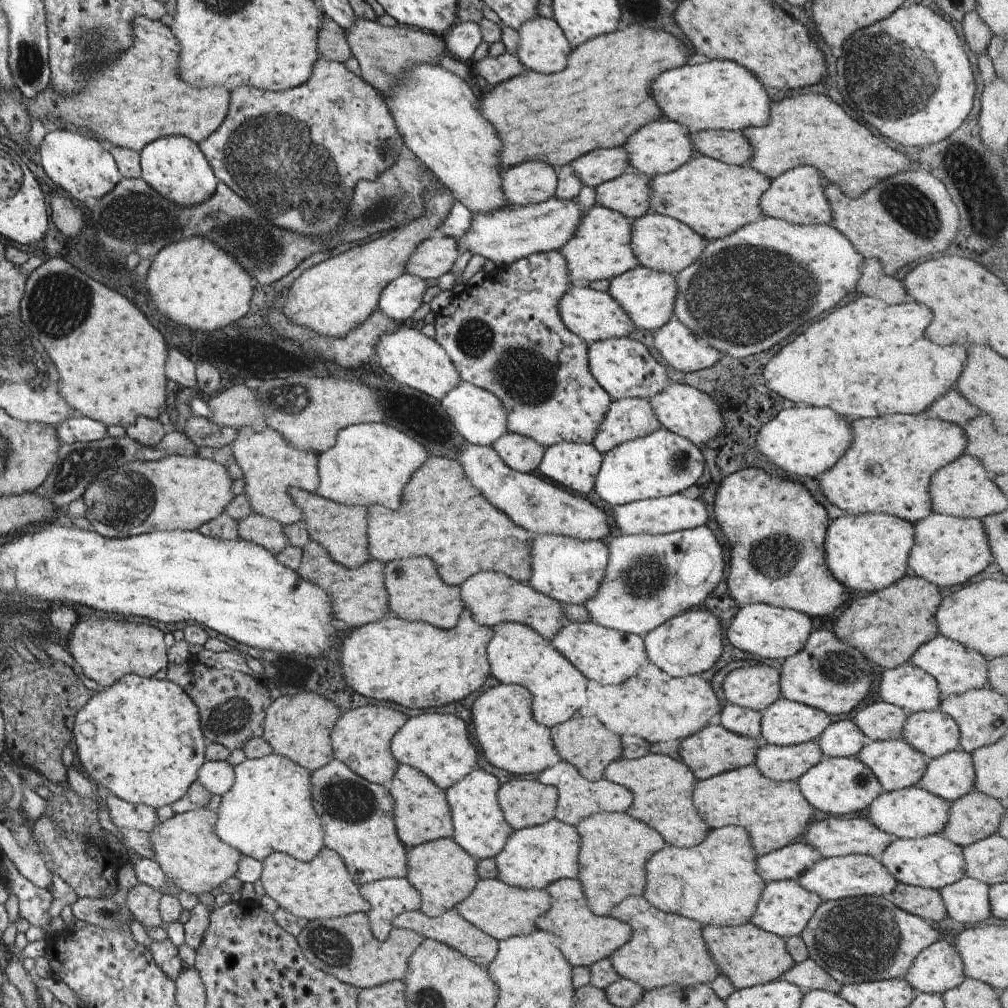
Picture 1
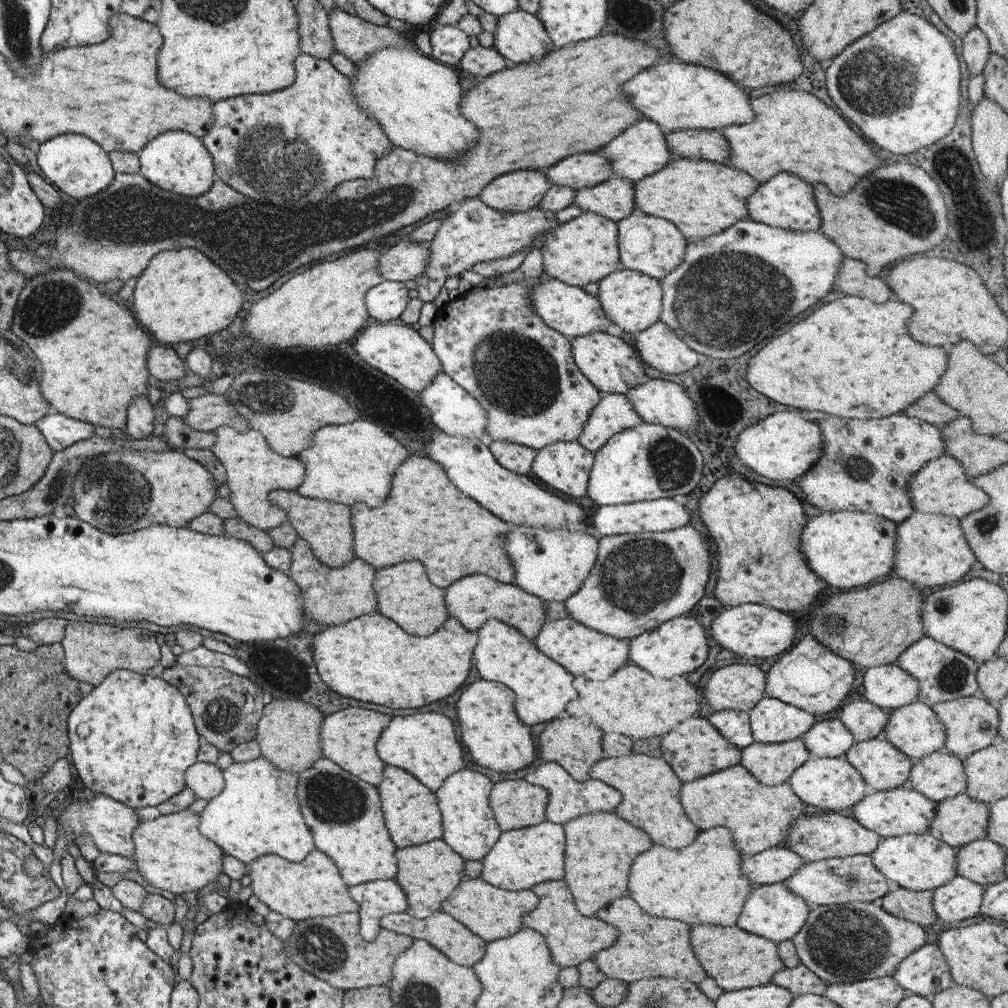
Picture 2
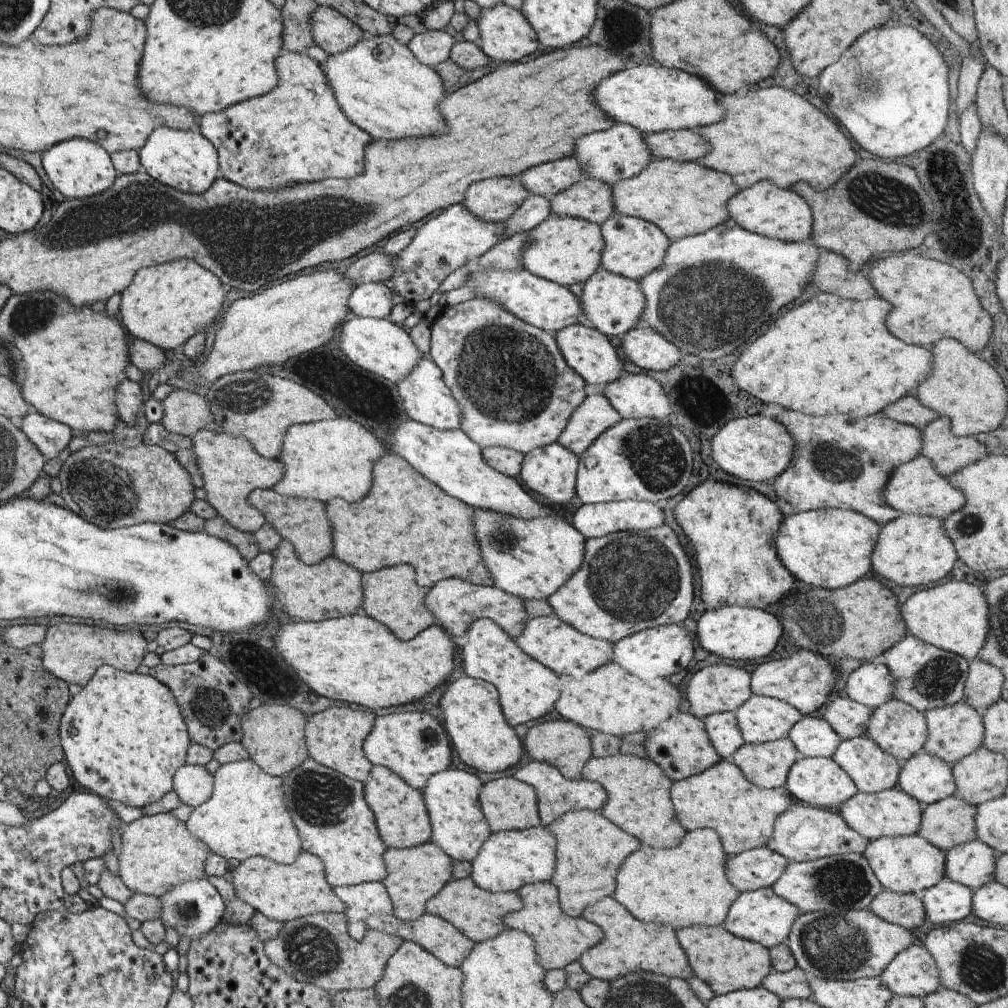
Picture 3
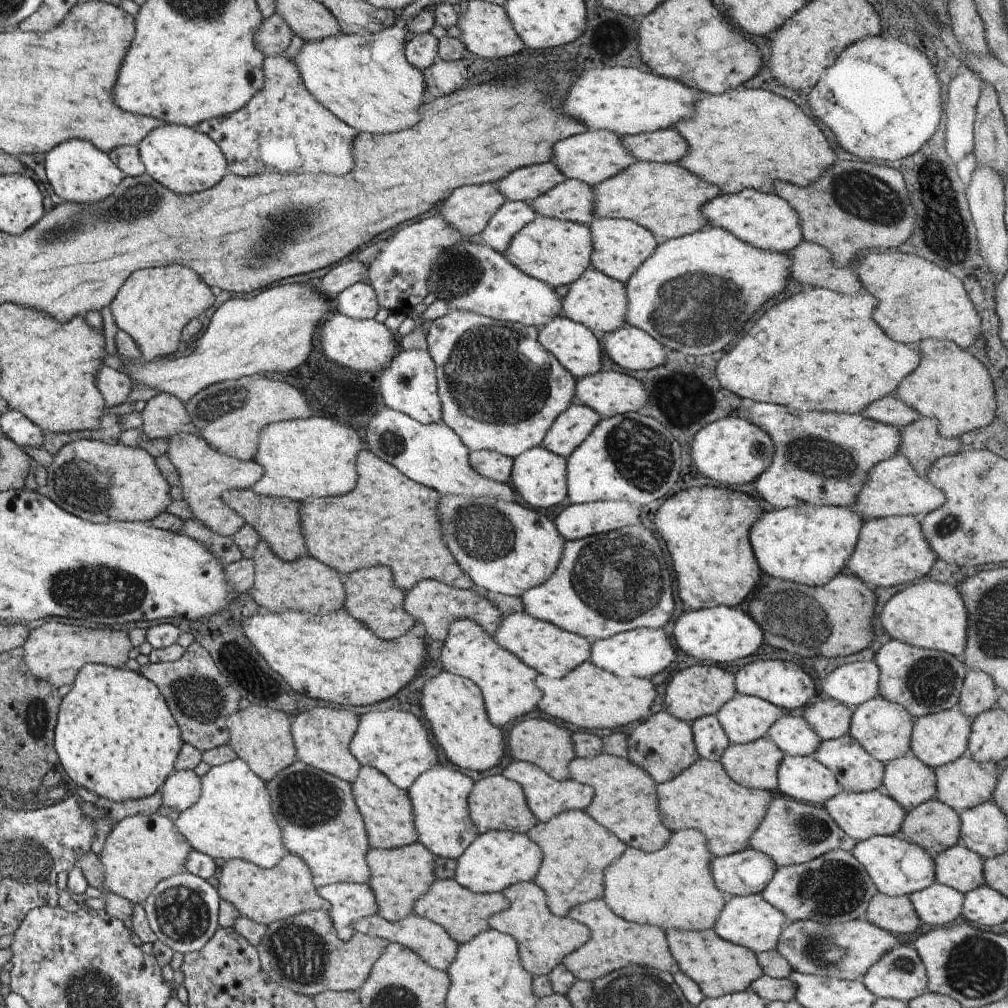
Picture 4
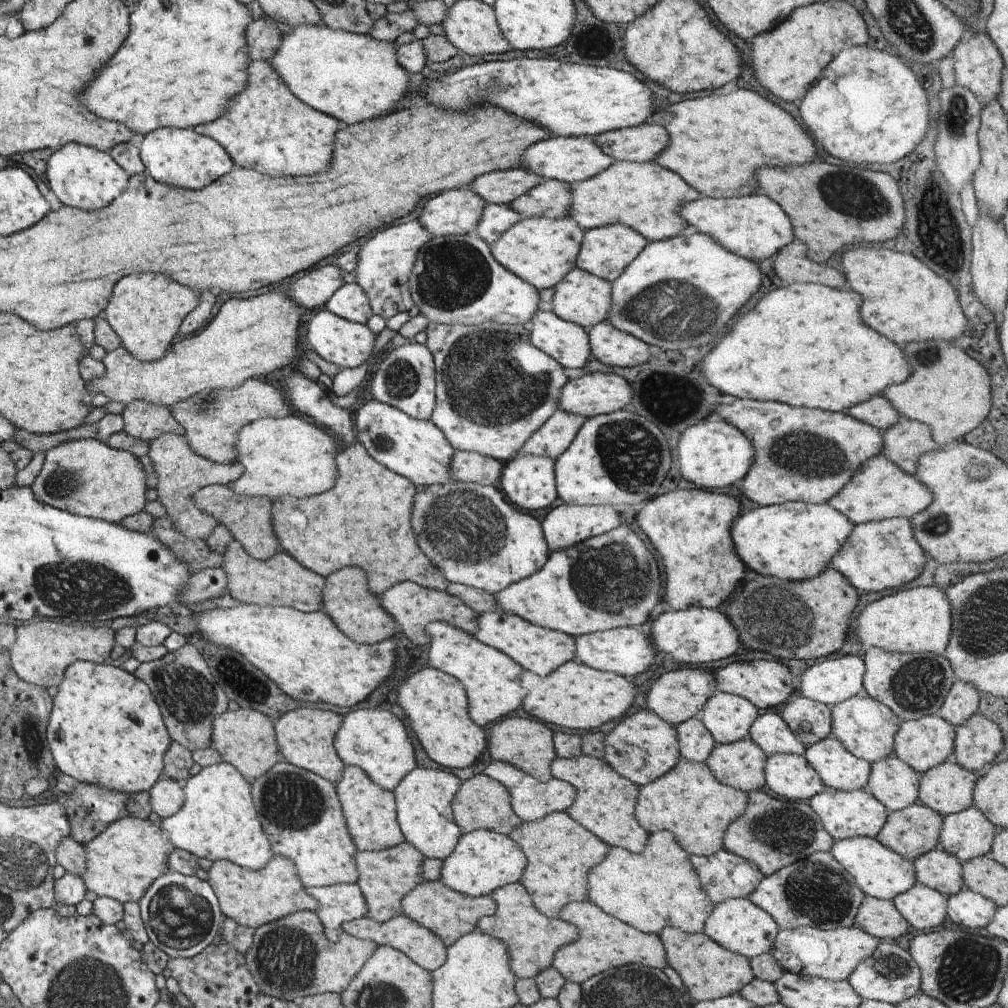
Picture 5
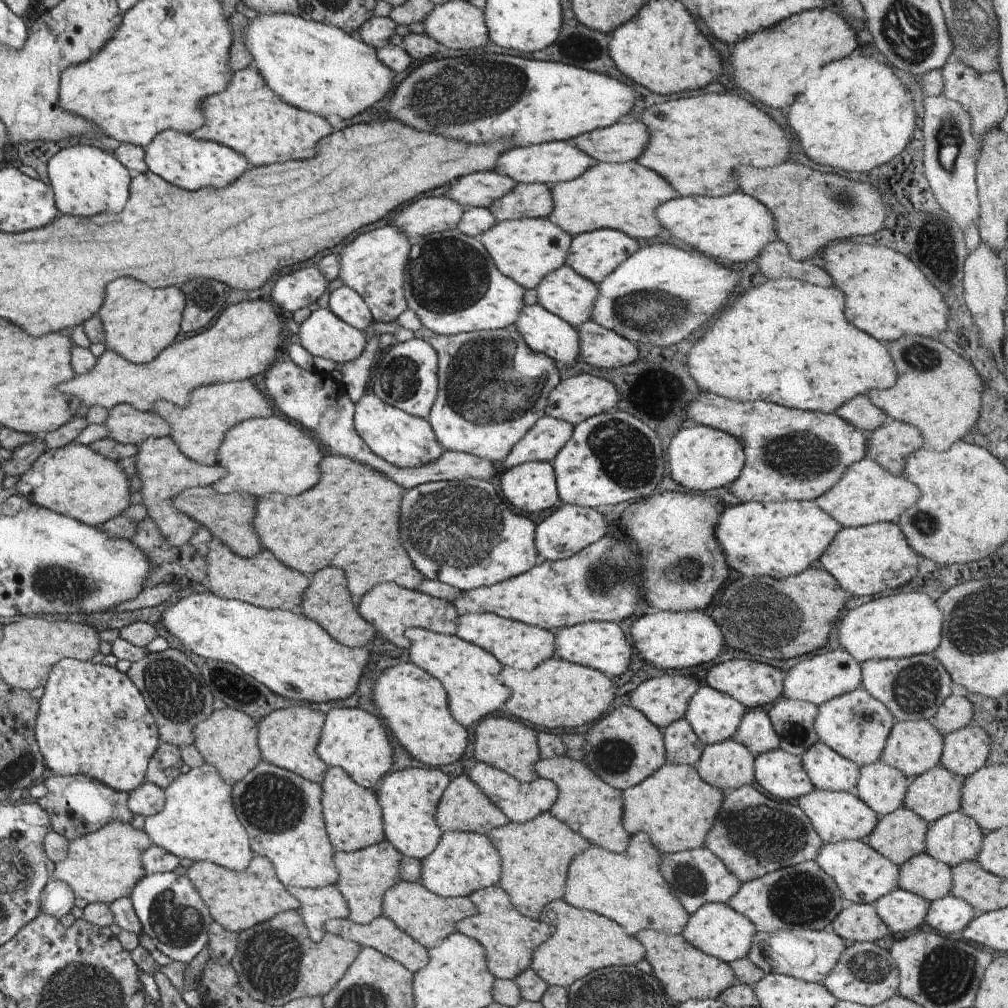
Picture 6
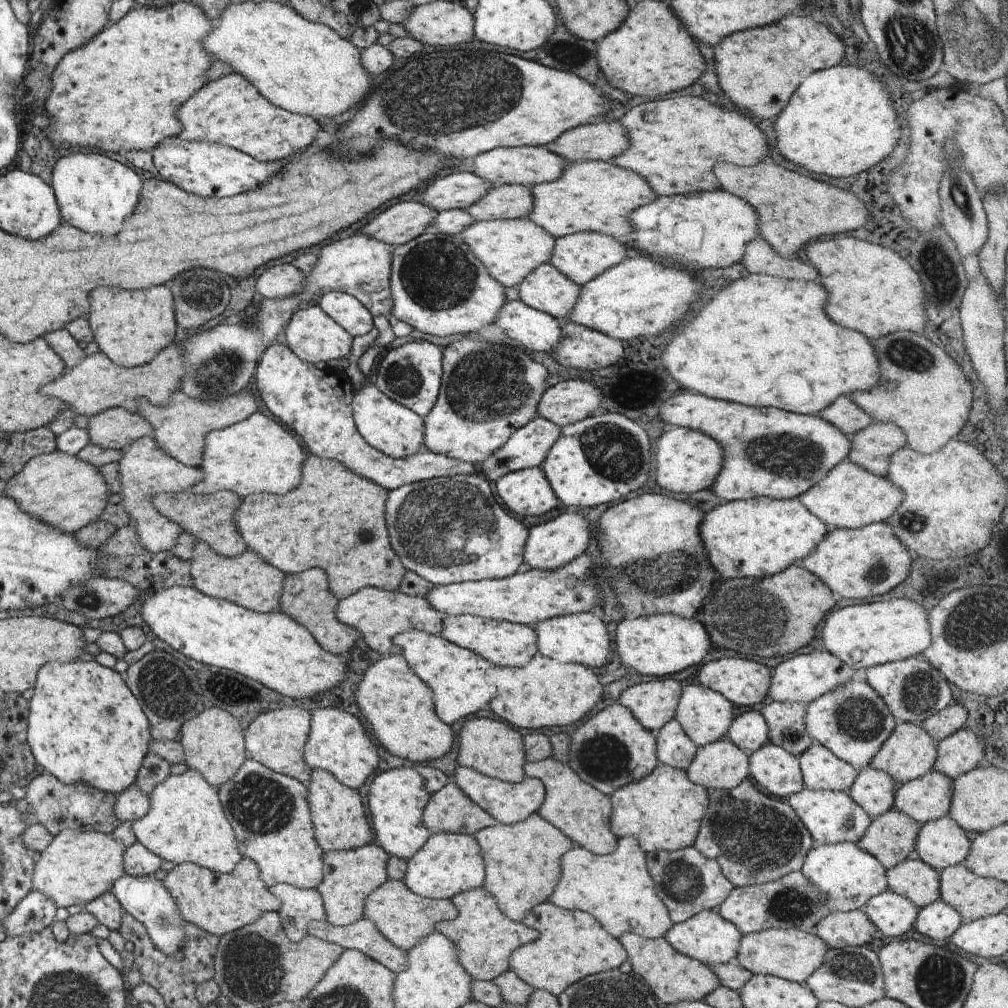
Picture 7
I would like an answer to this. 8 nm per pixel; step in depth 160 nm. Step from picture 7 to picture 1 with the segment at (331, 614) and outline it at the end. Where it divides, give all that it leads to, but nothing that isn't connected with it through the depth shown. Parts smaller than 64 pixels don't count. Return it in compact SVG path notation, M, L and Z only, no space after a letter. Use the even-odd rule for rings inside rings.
M430 556L404 558L386 563L384 584L389 598L390 615L404 620L422 621L436 628L454 628L465 609L461 599L461 588L446 584L438 574L437 566Z

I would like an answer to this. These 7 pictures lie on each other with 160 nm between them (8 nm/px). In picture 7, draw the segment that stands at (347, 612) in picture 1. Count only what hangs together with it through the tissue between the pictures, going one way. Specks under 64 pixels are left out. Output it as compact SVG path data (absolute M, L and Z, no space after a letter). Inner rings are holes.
M201 541L193 550L191 575L193 583L201 593L209 597L234 601L236 604L252 609L256 612L271 613L281 606L282 586L284 586L284 572L266 564L262 555L252 550L235 557L225 557L216 552L208 543Z

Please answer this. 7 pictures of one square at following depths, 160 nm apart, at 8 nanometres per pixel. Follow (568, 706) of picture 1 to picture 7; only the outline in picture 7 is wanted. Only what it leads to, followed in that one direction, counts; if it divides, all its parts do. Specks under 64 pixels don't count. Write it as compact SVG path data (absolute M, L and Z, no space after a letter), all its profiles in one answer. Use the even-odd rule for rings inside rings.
M418 629L398 633L394 644L403 650L410 668L432 689L436 714L449 725L468 718L490 704L496 688L487 680L487 672L494 666L475 652L446 640L442 635L431 635Z

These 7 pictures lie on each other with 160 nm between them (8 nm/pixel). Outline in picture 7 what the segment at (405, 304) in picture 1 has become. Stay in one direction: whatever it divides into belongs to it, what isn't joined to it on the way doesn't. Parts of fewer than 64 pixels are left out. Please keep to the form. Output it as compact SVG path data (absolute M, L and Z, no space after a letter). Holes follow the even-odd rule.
M330 291L320 300L322 310L353 337L368 334L376 324L368 309L351 294Z

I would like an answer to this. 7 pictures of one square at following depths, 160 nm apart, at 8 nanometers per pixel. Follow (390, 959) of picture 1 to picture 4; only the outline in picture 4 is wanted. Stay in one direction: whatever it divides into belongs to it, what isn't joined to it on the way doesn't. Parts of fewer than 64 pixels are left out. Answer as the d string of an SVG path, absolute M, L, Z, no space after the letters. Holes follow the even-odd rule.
M325 908L305 911L271 923L256 948L262 970L268 974L270 980L313 998L327 991L358 991L388 944L382 938L362 932L355 932L350 940L342 942L336 936L334 924Z

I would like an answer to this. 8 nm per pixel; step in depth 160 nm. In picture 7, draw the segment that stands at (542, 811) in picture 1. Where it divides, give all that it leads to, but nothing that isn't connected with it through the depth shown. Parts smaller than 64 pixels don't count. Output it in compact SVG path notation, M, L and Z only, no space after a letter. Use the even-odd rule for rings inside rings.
M450 779L426 803L423 823L434 833L475 835L479 830L494 826L497 820L480 808Z

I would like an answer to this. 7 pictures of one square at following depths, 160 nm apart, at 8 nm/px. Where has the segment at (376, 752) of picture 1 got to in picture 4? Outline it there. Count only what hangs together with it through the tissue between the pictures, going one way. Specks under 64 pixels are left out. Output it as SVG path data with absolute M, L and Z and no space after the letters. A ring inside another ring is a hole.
M312 708L303 710L300 714L292 717L290 732L297 748L297 761L304 762L313 768L322 770L327 774L336 776L348 783L354 782L360 770L358 760L350 754L348 744L358 728L358 717L352 710L342 708Z

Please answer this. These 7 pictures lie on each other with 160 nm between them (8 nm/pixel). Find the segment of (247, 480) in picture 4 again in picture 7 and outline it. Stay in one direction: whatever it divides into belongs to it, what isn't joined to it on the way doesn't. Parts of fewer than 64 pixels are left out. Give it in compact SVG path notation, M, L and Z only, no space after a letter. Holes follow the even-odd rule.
M142 437L124 449L123 458L120 460L119 476L123 484L120 493L123 498L121 504L130 515L130 523L135 524L141 543L153 553L171 551L176 546L183 528L176 521L171 521L164 516L154 506L154 498L161 493L190 490L205 478L202 469L182 464L182 461L166 453L156 439Z

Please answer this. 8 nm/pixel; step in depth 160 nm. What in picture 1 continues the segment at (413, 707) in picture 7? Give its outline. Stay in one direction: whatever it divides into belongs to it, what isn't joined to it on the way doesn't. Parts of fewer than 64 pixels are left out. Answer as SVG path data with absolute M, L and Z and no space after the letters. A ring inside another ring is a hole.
M498 684L480 693L472 706L472 722L482 754L494 766L518 777L540 774L561 761L551 737L551 729L534 720L532 705L532 693L526 687Z

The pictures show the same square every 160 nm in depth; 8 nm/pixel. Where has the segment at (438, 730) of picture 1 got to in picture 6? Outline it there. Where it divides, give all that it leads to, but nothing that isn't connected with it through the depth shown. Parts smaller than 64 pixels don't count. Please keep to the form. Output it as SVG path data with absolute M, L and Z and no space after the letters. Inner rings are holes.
M328 710L317 751L328 767L343 768L356 784L372 789L391 772L394 764L394 753L386 730L382 721L366 710Z

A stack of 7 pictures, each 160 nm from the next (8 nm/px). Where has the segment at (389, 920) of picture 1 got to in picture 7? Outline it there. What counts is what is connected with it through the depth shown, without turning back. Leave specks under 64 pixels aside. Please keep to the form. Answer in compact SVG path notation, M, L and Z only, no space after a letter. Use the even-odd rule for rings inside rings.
M278 883L270 890L282 901L278 914L290 939L300 942L307 935L310 923L327 920L321 892L316 889Z

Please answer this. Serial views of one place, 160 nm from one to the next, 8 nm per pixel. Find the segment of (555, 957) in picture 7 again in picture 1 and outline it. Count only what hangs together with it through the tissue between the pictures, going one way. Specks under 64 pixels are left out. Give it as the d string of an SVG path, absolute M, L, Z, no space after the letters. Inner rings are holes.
M642 895L624 899L611 910L610 916L626 921L632 927L631 939L611 954L611 963L621 977L633 980L646 991L666 985L690 987L711 983L720 974L704 940L704 926L694 919L660 912Z

